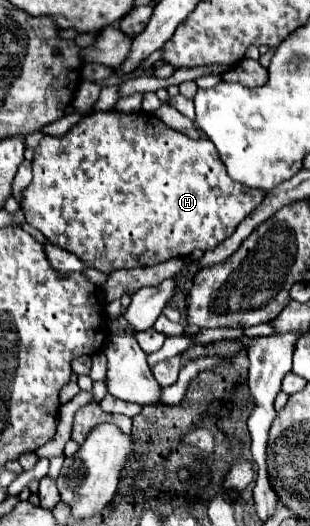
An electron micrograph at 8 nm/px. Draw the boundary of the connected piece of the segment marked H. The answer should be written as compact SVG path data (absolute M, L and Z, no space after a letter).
M93 112L85 116L75 128L71 128L65 136L45 136L41 144L35 150L33 156L33 180L23 192L23 202L21 208L25 210L27 222L41 230L43 236L51 242L57 244L59 248L79 256L93 268L109 274L119 268L139 268L139 266L153 266L159 262L165 262L169 258L187 258L193 250L213 250L217 244L221 244L225 238L229 238L239 222L255 210L265 198L263 190L255 190L249 186L243 186L239 182L233 182L225 170L225 164L221 162L213 142L209 138L199 138L191 140L185 134L177 134L169 126L165 126L159 118L145 114L145 112L133 112L133 114L117 114L117 112Z

